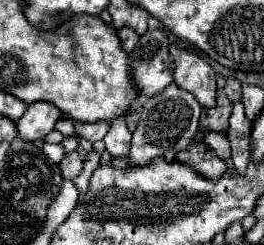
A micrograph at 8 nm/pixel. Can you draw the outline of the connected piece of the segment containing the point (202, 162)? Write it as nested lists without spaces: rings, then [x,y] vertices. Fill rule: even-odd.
[[[203,141],[191,143],[191,147],[185,149],[185,151],[179,151],[179,155],[175,159],[181,161],[181,163],[187,163],[189,167],[199,171],[207,179],[219,179],[225,173],[225,169],[227,169],[225,161],[219,159],[215,155],[215,151],[209,149]]]

